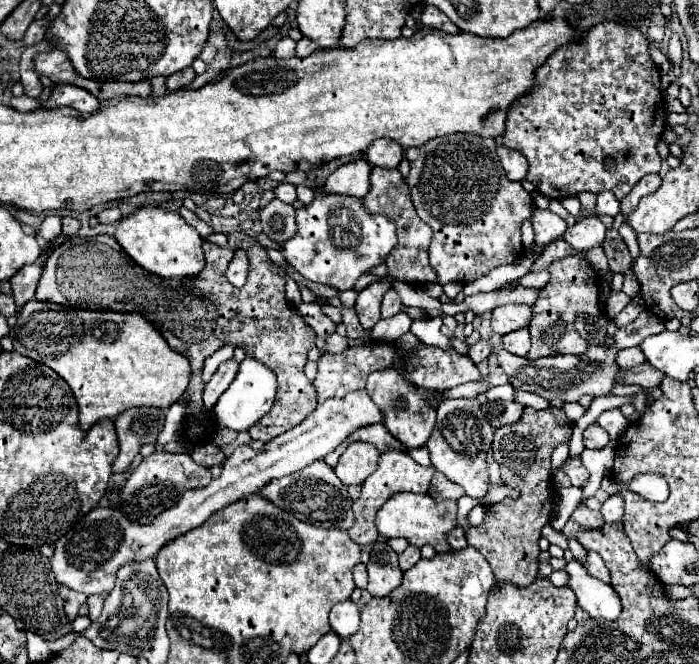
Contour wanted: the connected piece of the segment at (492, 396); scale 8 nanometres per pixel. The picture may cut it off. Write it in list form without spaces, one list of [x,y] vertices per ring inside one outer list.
[[[510,384],[493,387],[486,391],[489,400],[514,400],[514,389]]]

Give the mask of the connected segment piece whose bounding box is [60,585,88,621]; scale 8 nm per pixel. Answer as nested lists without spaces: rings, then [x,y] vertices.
[[[60,585],[60,597],[64,601],[64,611],[66,611],[66,617],[70,617],[70,621],[74,621],[78,617],[80,605],[84,605],[88,599],[86,595],[76,593],[70,587],[62,587],[62,585]]]

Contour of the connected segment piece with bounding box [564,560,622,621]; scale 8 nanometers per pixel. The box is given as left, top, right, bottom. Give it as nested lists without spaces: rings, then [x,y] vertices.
[[[573,560],[566,563],[564,567],[568,575],[566,587],[570,587],[578,599],[578,605],[590,615],[590,617],[602,617],[608,621],[618,619],[622,607],[620,607],[620,597],[616,591],[594,579],[578,561]]]

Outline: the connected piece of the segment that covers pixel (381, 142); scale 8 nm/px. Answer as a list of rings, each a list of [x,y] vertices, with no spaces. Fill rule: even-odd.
[[[378,139],[378,141],[370,143],[370,147],[364,151],[364,157],[374,167],[394,169],[402,161],[404,149],[398,143],[394,143],[392,139]]]

